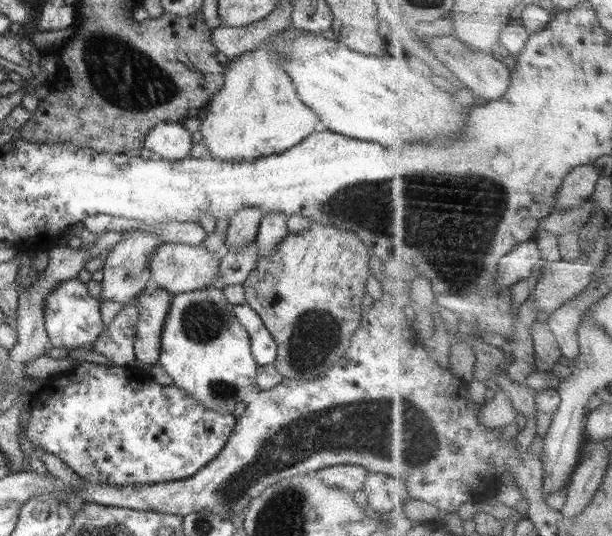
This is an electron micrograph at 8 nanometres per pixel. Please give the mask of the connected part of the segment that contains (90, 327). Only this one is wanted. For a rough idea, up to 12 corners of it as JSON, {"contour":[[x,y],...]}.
{"contour":[[82,281],[45,297],[52,347],[93,343],[105,328],[99,300]]}

